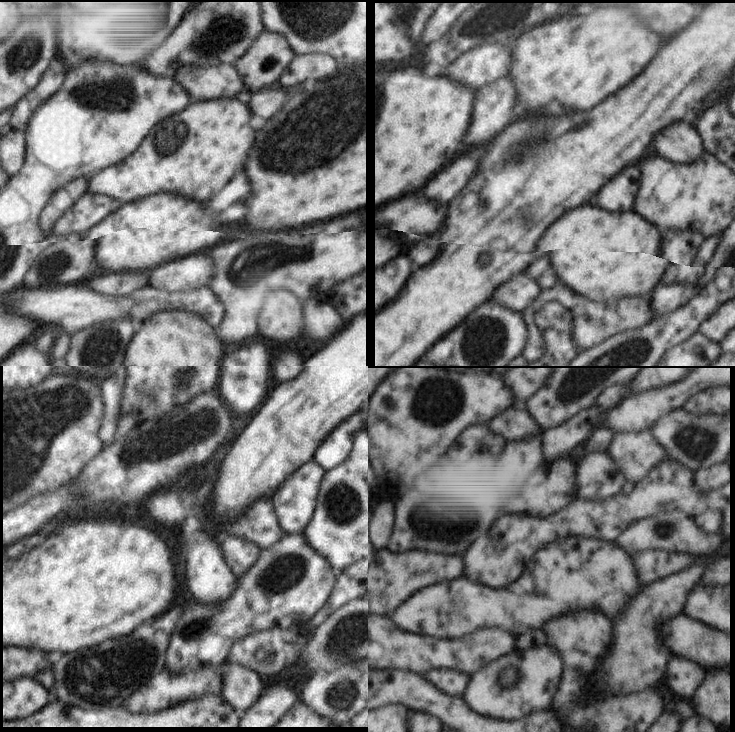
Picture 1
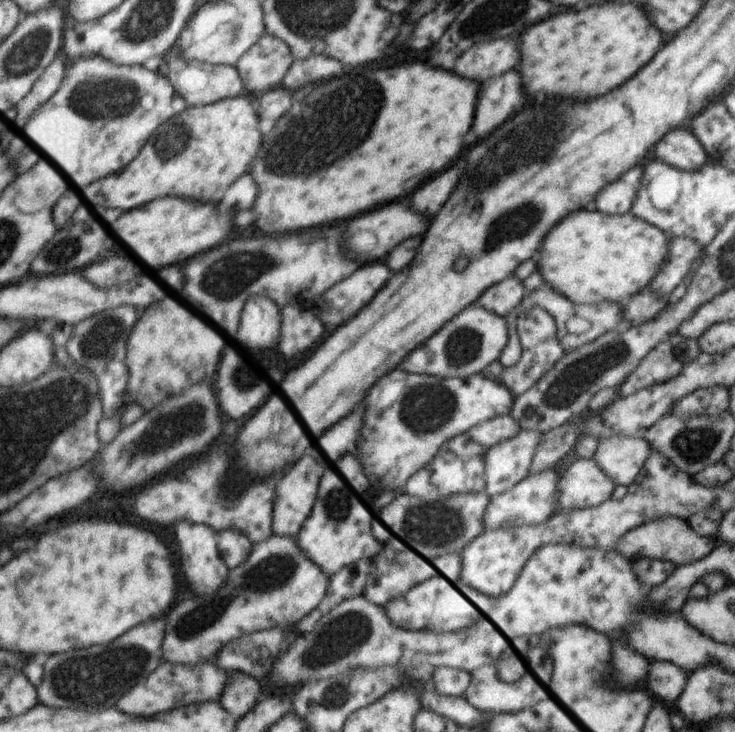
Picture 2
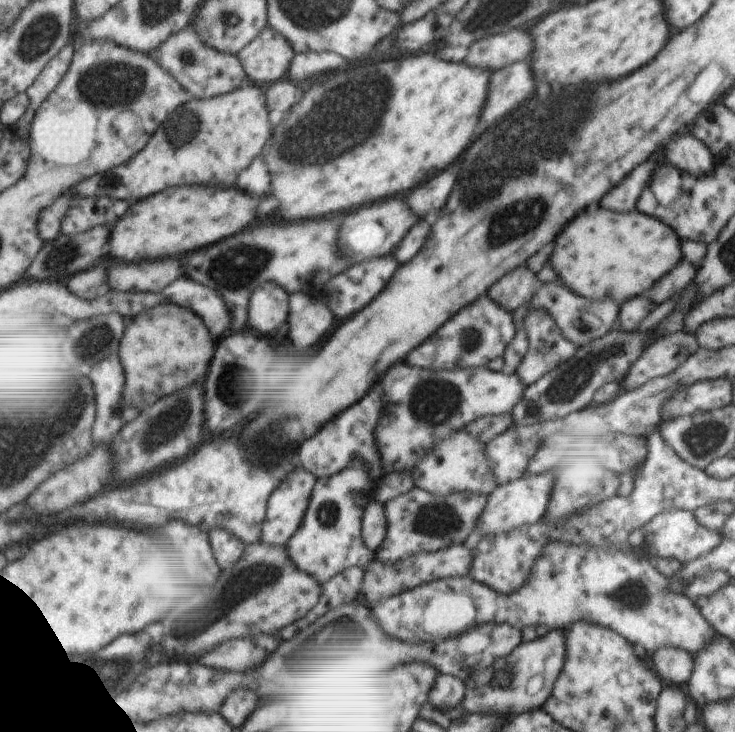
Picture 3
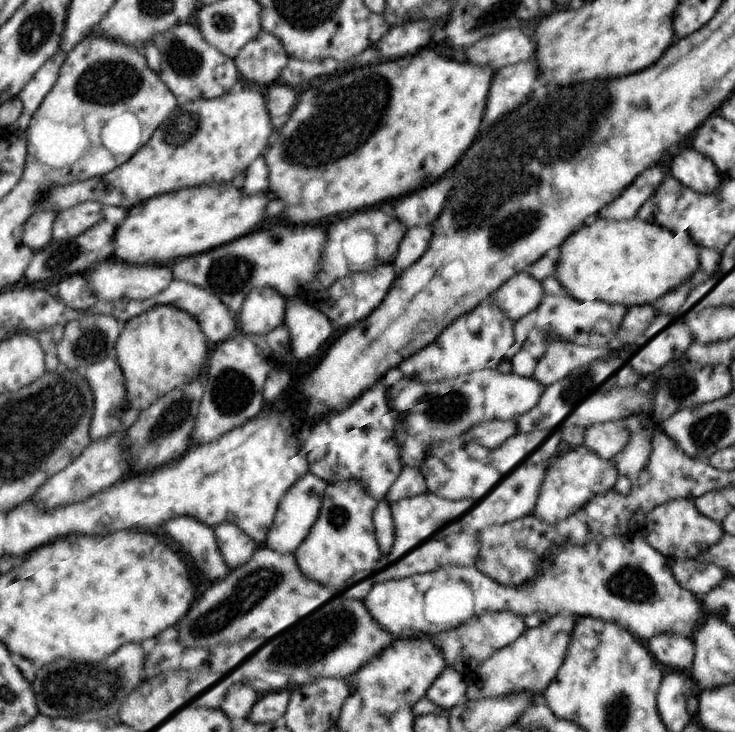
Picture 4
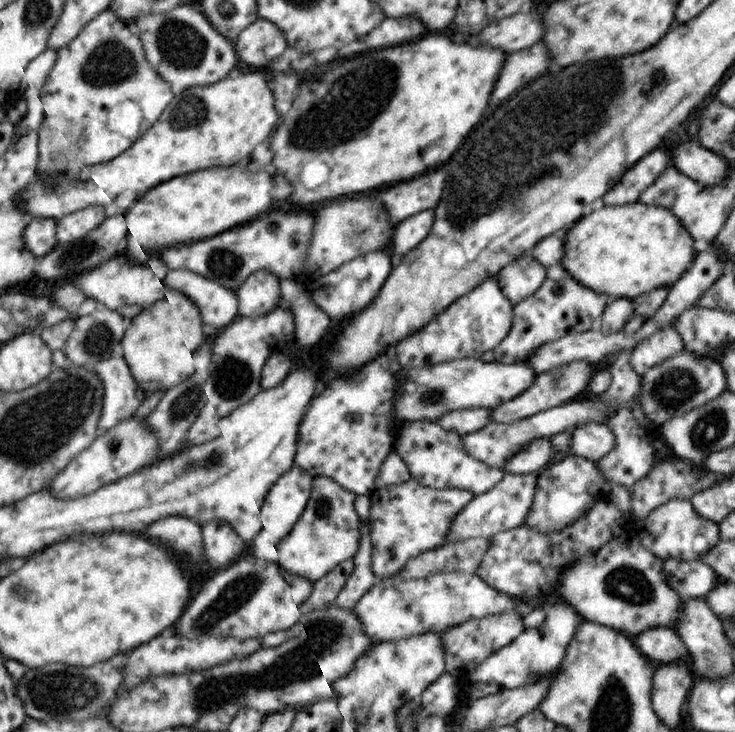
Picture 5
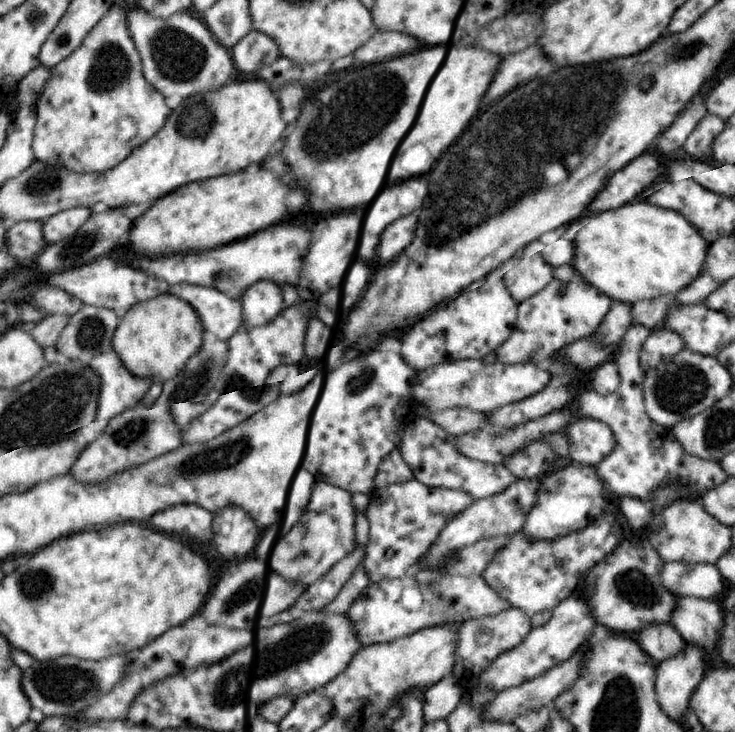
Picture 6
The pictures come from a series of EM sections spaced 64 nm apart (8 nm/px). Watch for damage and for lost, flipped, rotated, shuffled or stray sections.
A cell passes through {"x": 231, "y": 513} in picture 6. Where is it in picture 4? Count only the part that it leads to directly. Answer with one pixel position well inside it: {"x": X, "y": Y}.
{"x": 236, "y": 547}

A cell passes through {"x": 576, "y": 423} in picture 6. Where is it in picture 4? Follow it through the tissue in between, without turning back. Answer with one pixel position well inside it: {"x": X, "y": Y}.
{"x": 607, "y": 439}

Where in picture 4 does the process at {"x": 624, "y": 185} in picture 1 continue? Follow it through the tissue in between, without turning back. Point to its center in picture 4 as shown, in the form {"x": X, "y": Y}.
{"x": 627, "y": 207}

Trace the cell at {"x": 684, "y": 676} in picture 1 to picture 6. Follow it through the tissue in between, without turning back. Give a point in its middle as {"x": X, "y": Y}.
{"x": 660, "y": 642}

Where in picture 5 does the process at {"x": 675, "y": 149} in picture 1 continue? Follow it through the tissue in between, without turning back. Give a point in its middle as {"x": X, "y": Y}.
{"x": 704, "y": 167}

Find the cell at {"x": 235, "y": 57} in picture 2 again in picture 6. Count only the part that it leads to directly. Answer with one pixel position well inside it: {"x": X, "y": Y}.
{"x": 229, "y": 21}

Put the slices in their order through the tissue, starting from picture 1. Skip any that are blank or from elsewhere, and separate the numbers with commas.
1, 2, 3, 4, 5, 6

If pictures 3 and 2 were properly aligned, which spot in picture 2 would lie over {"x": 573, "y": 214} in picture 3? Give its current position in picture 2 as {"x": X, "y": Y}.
{"x": 569, "y": 218}

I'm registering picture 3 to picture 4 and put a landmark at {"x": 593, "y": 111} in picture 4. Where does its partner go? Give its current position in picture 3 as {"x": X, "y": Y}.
{"x": 595, "y": 104}

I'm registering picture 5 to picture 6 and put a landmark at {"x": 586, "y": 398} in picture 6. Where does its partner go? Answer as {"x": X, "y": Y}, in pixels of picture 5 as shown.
{"x": 579, "y": 397}

